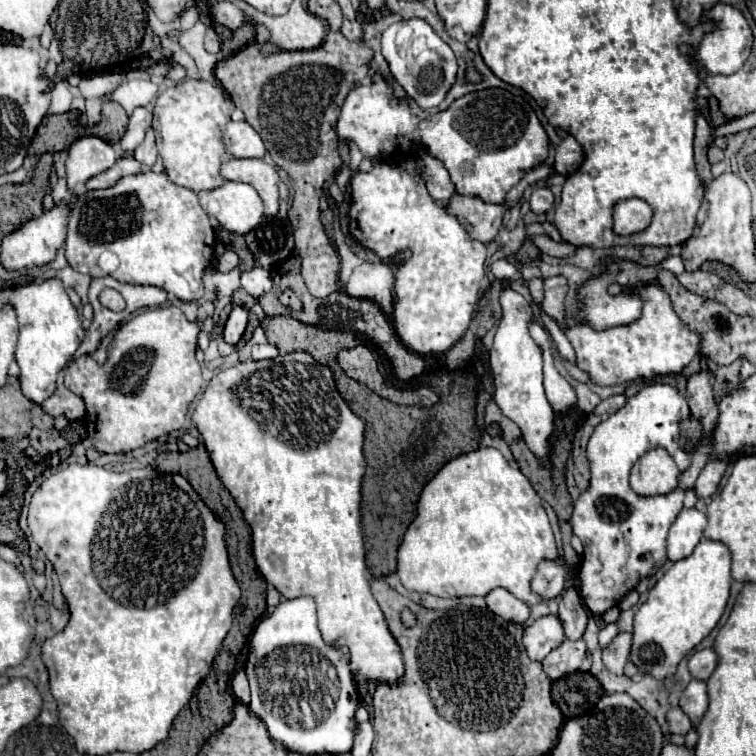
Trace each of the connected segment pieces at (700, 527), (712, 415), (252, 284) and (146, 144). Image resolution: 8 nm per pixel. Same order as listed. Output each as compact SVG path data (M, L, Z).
M696 508L682 510L678 514L678 518L674 520L670 534L668 534L668 548L666 548L668 560L678 562L678 560L690 556L694 546L700 542L706 524L708 524L708 520L706 520L704 512L700 512Z
M708 368L688 378L690 410L706 426L706 434L712 432L712 428L716 426L716 416L718 416L718 406L714 400L714 382L716 382L716 376Z
M260 266L244 272L244 274L242 274L242 288L244 288L250 296L260 298L262 294L266 294L266 292L272 290L270 272L264 270L264 268L260 268Z
M148 130L148 132L146 132L146 140L136 148L134 156L136 156L136 160L138 160L138 162L142 162L142 164L146 164L146 166L152 166L152 164L156 162L158 152L156 152L154 132L152 132L152 130Z

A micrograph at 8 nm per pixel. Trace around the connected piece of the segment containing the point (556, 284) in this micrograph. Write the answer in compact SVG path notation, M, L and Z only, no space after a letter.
M546 278L544 280L544 302L542 310L556 318L562 324L564 318L564 296L566 296L566 278Z

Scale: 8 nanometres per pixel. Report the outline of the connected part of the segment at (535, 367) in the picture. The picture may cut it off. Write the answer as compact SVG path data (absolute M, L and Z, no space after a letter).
M506 286L500 292L500 308L502 308L502 318L500 318L500 326L496 330L494 344L490 350L490 370L494 378L494 388L496 388L494 402L500 406L504 416L508 416L520 426L522 440L540 458L540 462L548 464L548 456L550 456L548 436L554 430L554 412L544 396L542 354L528 332L528 326L534 320L532 306L522 294Z

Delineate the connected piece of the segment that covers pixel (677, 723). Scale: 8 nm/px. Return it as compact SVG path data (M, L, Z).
M674 706L674 708L668 712L666 722L668 722L670 734L682 734L682 736L686 736L686 734L692 730L692 722L688 720L688 716L686 716L678 706Z

